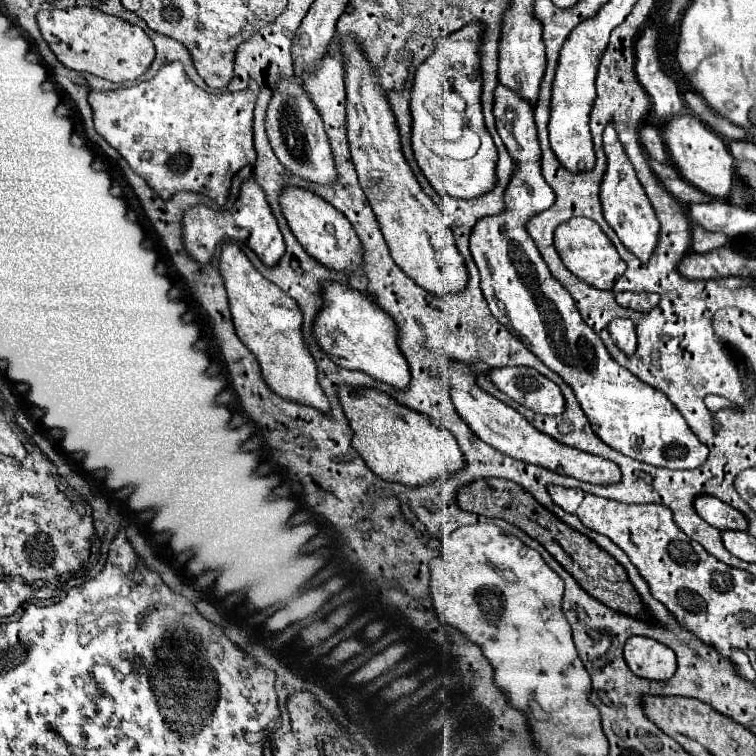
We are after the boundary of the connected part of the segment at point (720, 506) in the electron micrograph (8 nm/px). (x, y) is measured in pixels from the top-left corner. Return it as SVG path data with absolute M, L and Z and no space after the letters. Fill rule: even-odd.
M697 494L693 508L707 524L719 530L747 530L745 516L741 516L735 508L729 508L725 502L717 500L715 496Z

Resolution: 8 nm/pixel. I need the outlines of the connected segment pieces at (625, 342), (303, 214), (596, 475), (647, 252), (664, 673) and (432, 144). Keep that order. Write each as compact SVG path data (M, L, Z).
M617 318L609 324L609 334L613 342L621 348L623 354L631 356L637 348L637 334L635 334L635 324L625 318Z
M285 186L281 190L281 212L299 244L323 266L333 270L349 270L359 262L361 246L355 230L345 216L333 210L333 206L329 206L329 202L325 202L317 194L297 186Z
M453 362L449 366L447 376L449 376L449 384L451 384L451 396L453 396L453 402L455 402L455 408L457 408L459 416L489 446L493 446L499 452L503 452L507 456L513 456L521 462L543 466L547 470L553 470L553 472L559 472L559 474L565 474L565 476L573 476L581 482L593 482L593 484L615 484L615 482L619 482L621 470L617 468L615 462L599 458L595 454L581 452L581 450L571 448L571 446L565 446L565 444L557 442L555 438L549 438L547 434L539 432L519 412L515 412L507 404L491 398L487 392L483 392L475 384L475 374L465 364Z
M609 124L605 128L603 134L603 148L607 154L607 168L601 180L601 190L599 190L599 198L601 198L601 206L603 206L603 216L609 222L609 226L617 232L619 240L625 244L627 250L631 250L641 262L647 262L657 246L657 238L659 238L659 222L655 218L655 212L649 204L649 198L645 196L645 190L641 188L637 176L635 176L635 168L631 166L629 158L625 156L625 150L617 138L617 132L613 128L613 124Z
M631 636L625 642L625 662L635 676L647 680L669 680L675 674L675 652L645 636Z
M477 20L449 34L441 42L437 42L435 52L419 66L413 82L413 92L411 92L411 114L413 114L411 140L413 140L413 152L419 162L419 168L439 194L463 198L463 200L479 198L481 194L487 194L489 190L493 190L493 186L497 184L497 174L495 174L497 148L483 124L483 112L481 112L483 82L481 82L479 48L481 48L483 32L485 32L485 24Z

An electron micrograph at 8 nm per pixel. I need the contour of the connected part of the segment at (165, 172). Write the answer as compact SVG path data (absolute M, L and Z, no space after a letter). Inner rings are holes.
M171 62L163 66L155 74L155 78L147 82L139 82L135 86L111 90L111 92L93 90L89 94L89 104L93 108L97 134L101 134L127 160L133 172L143 176L147 184L163 200L169 200L173 194L181 190L189 190L189 192L201 192L223 206L227 202L231 176L239 168L255 162L253 108L255 108L257 94L259 94L259 86L257 82L251 80L247 90L213 96L201 90L199 86L195 86L187 78L181 62Z

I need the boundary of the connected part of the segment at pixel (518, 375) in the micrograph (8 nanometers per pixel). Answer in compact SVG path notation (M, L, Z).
M503 366L489 372L489 380L509 398L535 414L557 416L565 410L565 400L555 382L527 366Z

